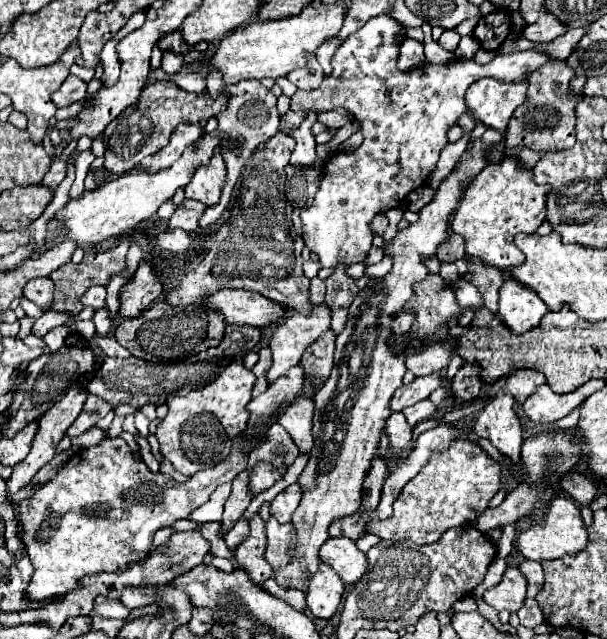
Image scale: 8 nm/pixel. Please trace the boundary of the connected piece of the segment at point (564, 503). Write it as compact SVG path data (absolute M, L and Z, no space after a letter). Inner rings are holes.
M559 496L551 502L551 508L545 516L545 524L535 524L529 526L527 530L523 530L517 536L517 546L519 552L527 558L527 560L535 560L535 562L543 562L543 560L555 560L559 556L565 554L577 554L587 546L587 528L583 524L581 512L577 508L577 504L571 498Z

